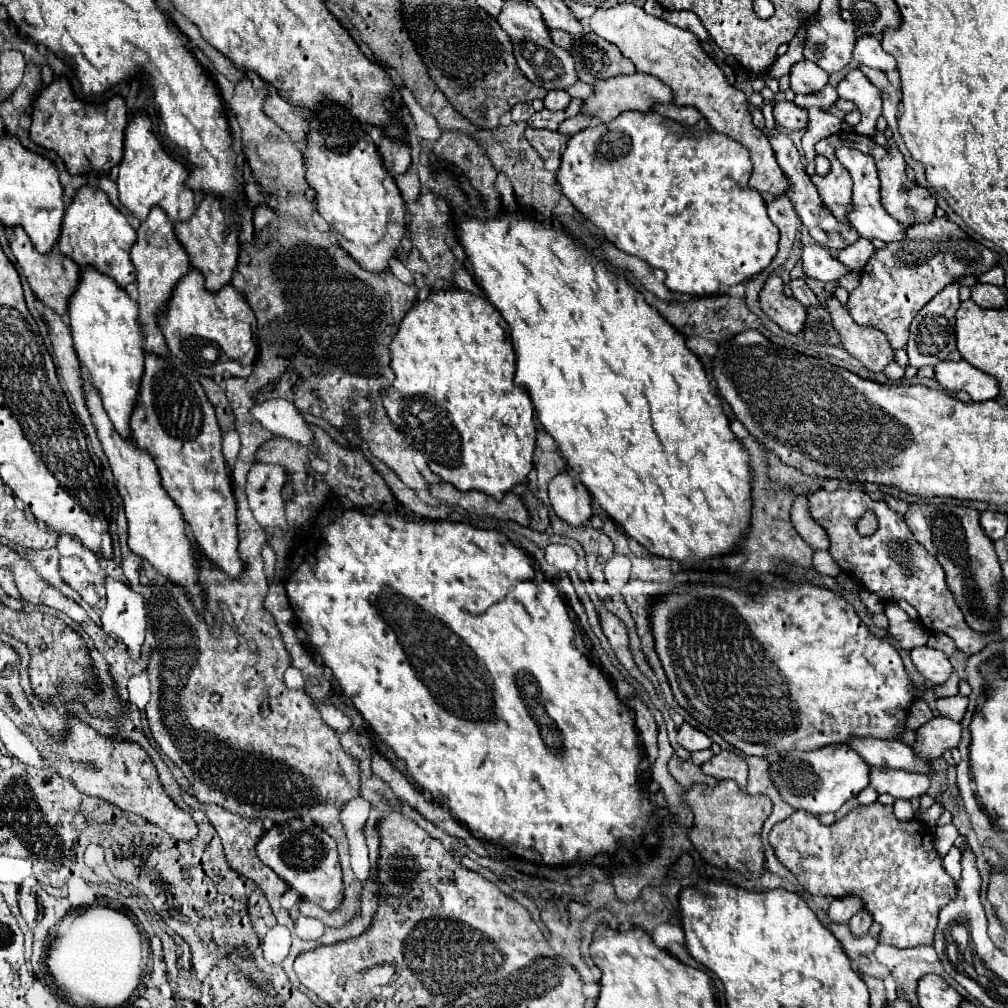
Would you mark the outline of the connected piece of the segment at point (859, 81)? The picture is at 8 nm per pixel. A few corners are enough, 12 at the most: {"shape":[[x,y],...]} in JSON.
{"shape":[[859,69],[839,81],[841,99],[861,111],[855,131],[873,137],[879,89]]}

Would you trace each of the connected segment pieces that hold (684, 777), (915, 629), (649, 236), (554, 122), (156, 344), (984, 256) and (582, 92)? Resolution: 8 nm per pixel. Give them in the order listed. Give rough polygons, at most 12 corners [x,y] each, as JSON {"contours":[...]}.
{"contours":[[[677,755],[669,761],[669,773],[681,787],[715,783],[693,761]],[[897,603],[885,605],[887,633],[901,649],[923,647],[929,631]],[[655,111],[575,133],[557,181],[671,291],[761,273],[749,151]],[[541,109],[527,125],[557,131],[565,121],[563,111]],[[155,205],[137,229],[145,351],[169,355],[155,323],[189,257]],[[947,217],[861,271],[847,309],[905,349],[925,303],[999,255]],[[577,81],[567,89],[571,97],[587,101],[593,93],[591,85]]]}

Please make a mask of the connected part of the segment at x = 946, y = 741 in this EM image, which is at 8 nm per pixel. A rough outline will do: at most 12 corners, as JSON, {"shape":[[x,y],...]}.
{"shape":[[933,717],[915,731],[913,753],[933,763],[957,747],[961,725]]}

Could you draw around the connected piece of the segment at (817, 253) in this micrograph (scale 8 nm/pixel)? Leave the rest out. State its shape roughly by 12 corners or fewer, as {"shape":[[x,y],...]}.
{"shape":[[823,245],[803,247],[803,275],[839,279],[841,265]]}

